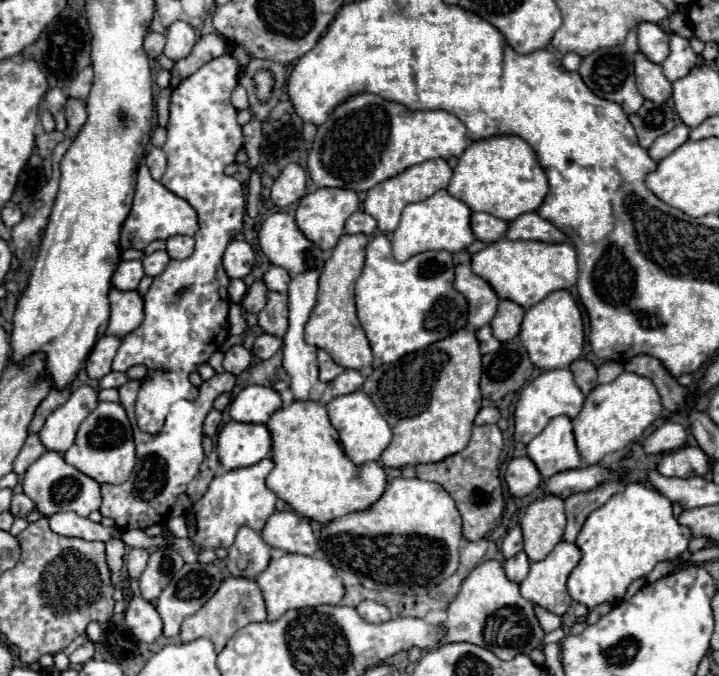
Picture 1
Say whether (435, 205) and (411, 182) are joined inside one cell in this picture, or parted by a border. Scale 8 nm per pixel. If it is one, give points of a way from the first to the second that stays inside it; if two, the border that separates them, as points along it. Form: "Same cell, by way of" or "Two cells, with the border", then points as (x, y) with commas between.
Two cells, with the border (389, 235), (394, 233), (394, 230), (399, 226), (402, 210), (408, 204), (421, 202), (438, 192), (438, 190), (447, 189)

